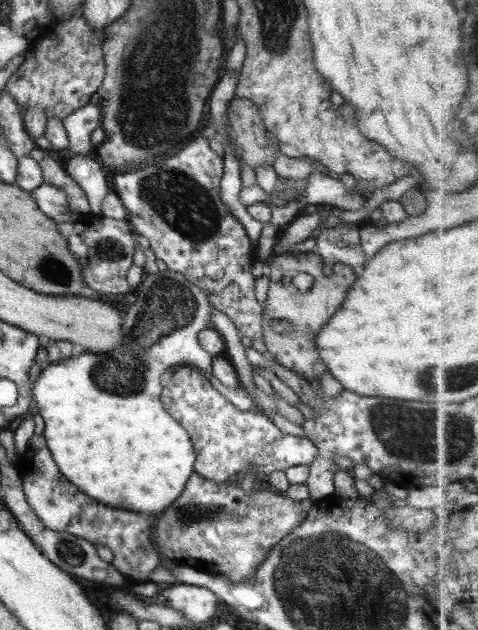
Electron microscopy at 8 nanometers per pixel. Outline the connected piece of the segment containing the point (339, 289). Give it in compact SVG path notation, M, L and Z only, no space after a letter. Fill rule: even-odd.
M314 251L297 254L289 253L289 257L285 257L285 263L291 265L291 270L284 272L281 279L269 279L269 291L266 292L262 315L262 340L269 357L285 369L295 371L297 375L309 381L312 377L318 377L328 371L317 353L315 347L316 335L321 331L324 323L331 319L331 315L335 315L335 311L339 311L339 307L345 299L347 287L351 287L351 283L357 277L355 277L353 268L339 262L331 265L333 275L327 277L322 272L323 261L321 256L314 253ZM297 273L307 273L307 275L313 277L311 287L303 293L299 292L295 286L293 287L293 284L291 285L291 277ZM272 319L289 321L293 331L285 335L275 333L270 328Z

